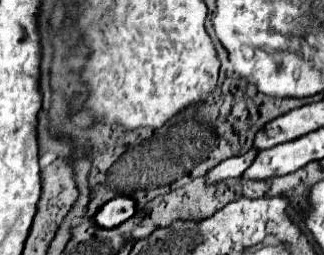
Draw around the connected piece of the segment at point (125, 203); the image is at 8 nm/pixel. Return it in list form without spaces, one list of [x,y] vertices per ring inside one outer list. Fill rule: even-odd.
[[[115,197],[99,209],[99,213],[95,215],[95,223],[101,227],[115,227],[117,223],[123,223],[129,217],[133,217],[135,211],[137,211],[135,199]]]

